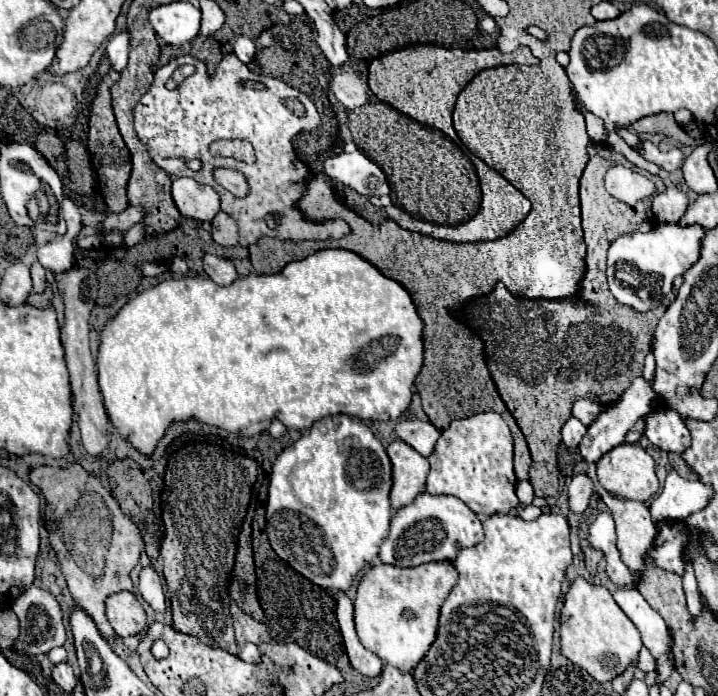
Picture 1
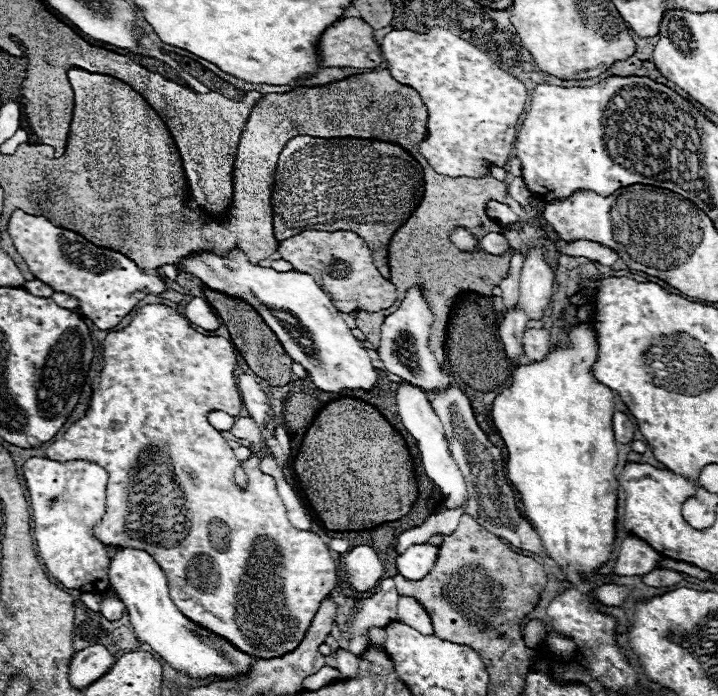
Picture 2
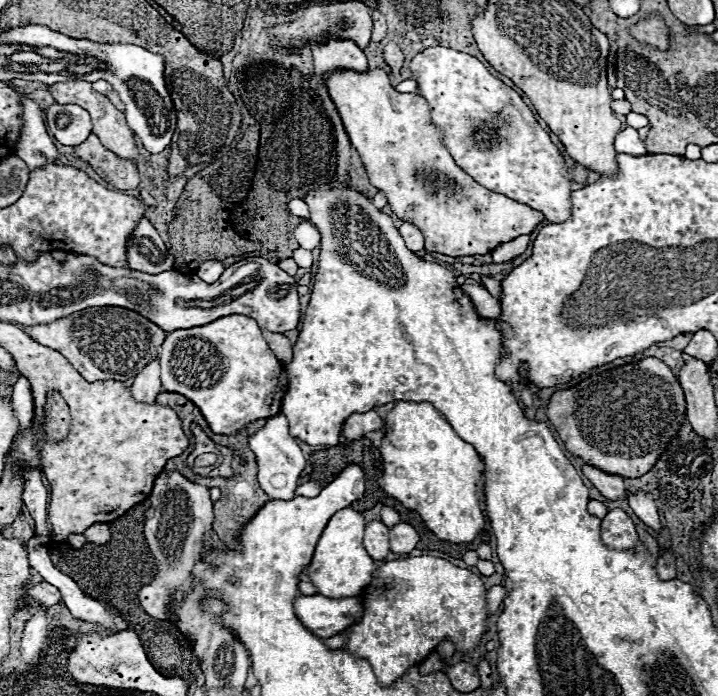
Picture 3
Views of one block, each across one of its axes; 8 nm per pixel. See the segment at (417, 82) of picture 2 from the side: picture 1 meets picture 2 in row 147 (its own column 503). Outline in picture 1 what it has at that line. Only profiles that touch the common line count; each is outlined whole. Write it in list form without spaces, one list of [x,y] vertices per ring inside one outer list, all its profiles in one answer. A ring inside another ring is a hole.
[[[484,412],[454,420],[446,430],[442,430],[432,454],[428,456],[430,472],[426,480],[426,492],[452,494],[466,502],[476,514],[508,514],[520,506],[512,458],[512,436],[500,414]]]

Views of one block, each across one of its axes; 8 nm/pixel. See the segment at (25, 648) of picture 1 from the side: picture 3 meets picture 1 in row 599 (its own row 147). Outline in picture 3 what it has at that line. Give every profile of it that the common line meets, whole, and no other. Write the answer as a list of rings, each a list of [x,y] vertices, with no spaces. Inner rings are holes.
[[[22,94],[22,106],[24,106],[24,124],[22,124],[22,136],[16,148],[16,156],[26,162],[30,170],[50,164],[58,160],[58,150],[52,142],[52,138],[46,134],[44,126],[44,112],[38,108],[38,104],[30,98],[24,98]]]

